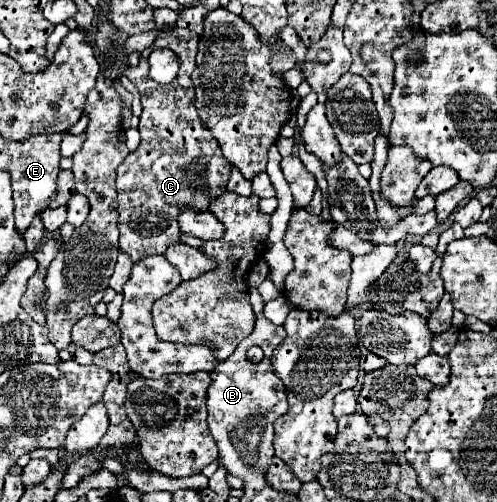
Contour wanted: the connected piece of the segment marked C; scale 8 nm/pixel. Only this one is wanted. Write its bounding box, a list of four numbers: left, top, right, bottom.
[117,28,231,262]

